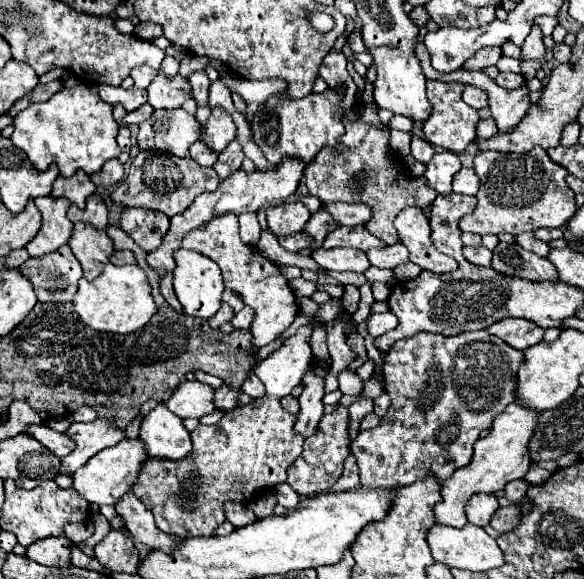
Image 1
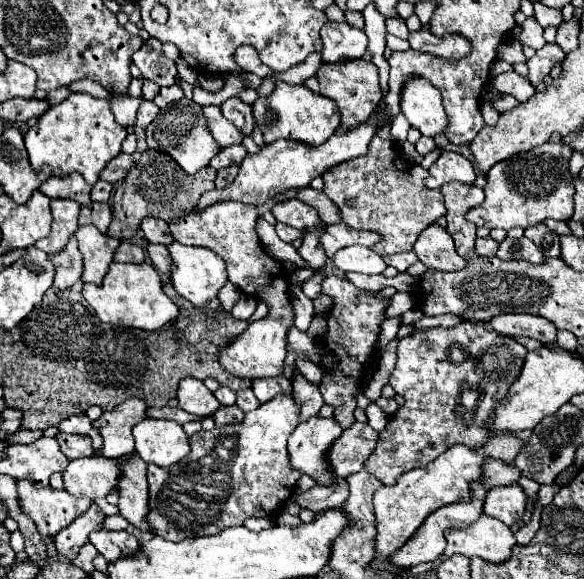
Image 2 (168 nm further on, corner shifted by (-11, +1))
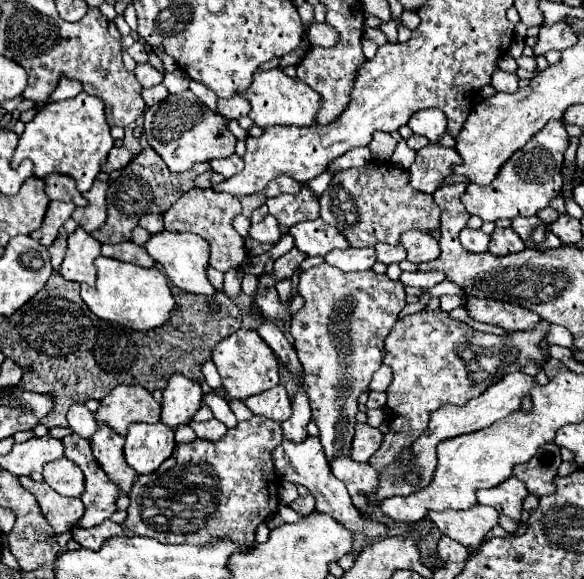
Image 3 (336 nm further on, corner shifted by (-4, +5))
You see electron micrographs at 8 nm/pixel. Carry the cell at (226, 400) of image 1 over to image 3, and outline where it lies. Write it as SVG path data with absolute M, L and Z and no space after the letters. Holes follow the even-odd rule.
M212 418L208 422L190 422L192 430L196 432L198 438L204 438L204 440L220 440L224 436L224 432L228 430L220 420Z

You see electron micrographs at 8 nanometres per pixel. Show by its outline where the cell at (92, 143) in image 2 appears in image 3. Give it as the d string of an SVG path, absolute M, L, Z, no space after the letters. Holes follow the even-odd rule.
M80 92L76 98L44 106L34 116L34 120L26 124L26 130L20 136L18 148L12 158L12 168L18 168L20 160L30 158L34 162L36 178L44 178L50 172L68 174L76 180L78 190L86 192L96 180L112 146L114 138L110 136L110 126L106 124L102 100Z

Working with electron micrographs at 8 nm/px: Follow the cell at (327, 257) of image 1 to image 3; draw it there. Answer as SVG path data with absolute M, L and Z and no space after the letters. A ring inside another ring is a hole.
M346 248L346 250L332 250L324 258L330 266L336 266L344 272L358 272L370 270L376 262L374 248Z

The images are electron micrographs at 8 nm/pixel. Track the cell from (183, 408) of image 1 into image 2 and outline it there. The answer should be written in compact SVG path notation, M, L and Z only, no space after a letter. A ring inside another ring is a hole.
M183 378L179 382L177 400L179 400L181 410L189 414L197 414L197 416L209 416L219 408L217 398L197 378Z

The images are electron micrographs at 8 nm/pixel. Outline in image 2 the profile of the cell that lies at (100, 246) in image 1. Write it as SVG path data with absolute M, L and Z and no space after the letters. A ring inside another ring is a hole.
M93 224L79 226L75 236L79 242L79 252L83 254L81 280L101 284L103 276L109 270L109 264L113 262L113 252L119 246L119 240L99 232Z

